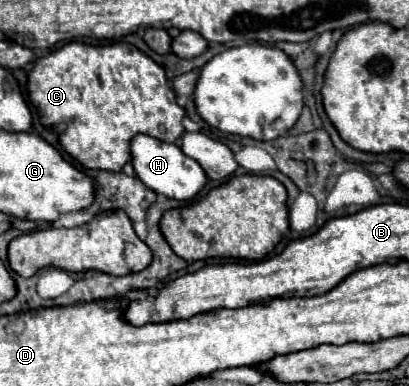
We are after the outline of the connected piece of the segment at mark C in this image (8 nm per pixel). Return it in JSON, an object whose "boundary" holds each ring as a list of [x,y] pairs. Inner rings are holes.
{"boundary":[[[72,41],[60,49],[50,51],[44,57],[38,57],[34,61],[34,69],[28,73],[26,91],[32,105],[38,111],[42,125],[50,129],[54,129],[58,123],[66,125],[66,129],[58,133],[58,141],[64,147],[64,151],[70,157],[74,157],[84,169],[122,171],[122,165],[132,159],[130,139],[138,133],[150,135],[166,143],[176,143],[184,133],[182,119],[186,113],[176,103],[176,95],[168,85],[164,69],[140,49],[124,41],[104,47]]]}

